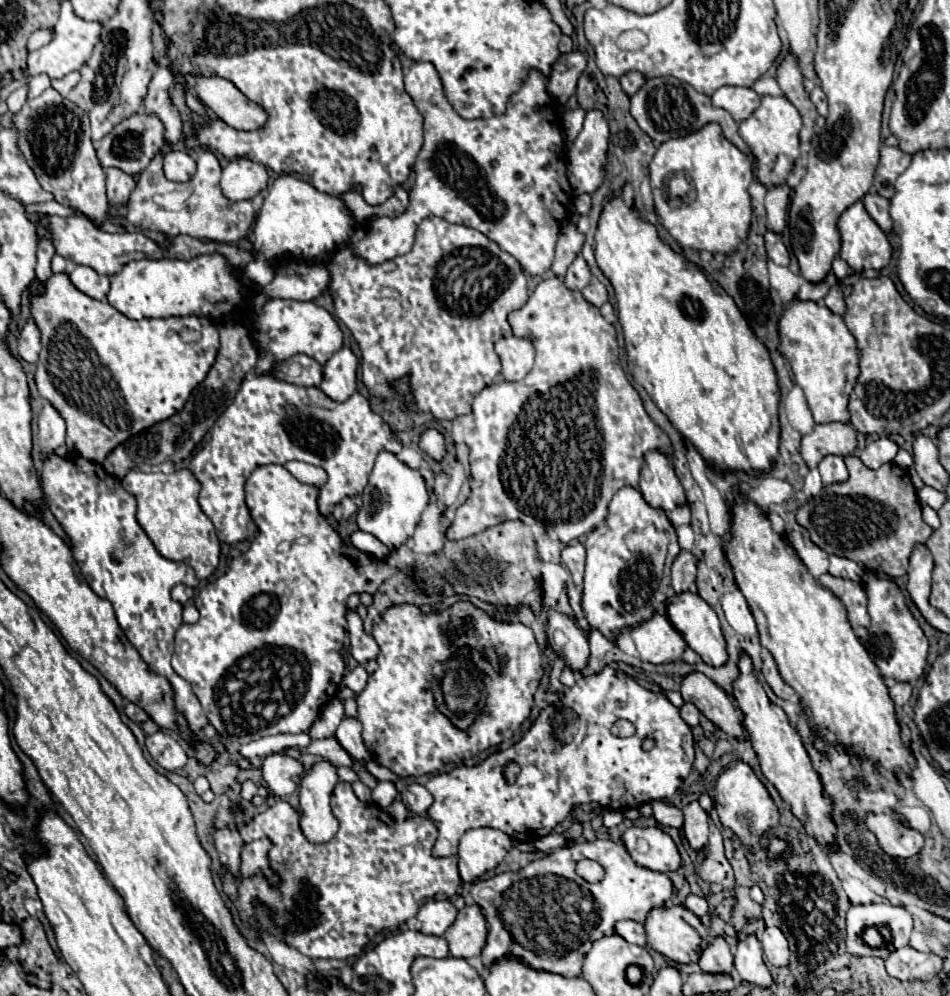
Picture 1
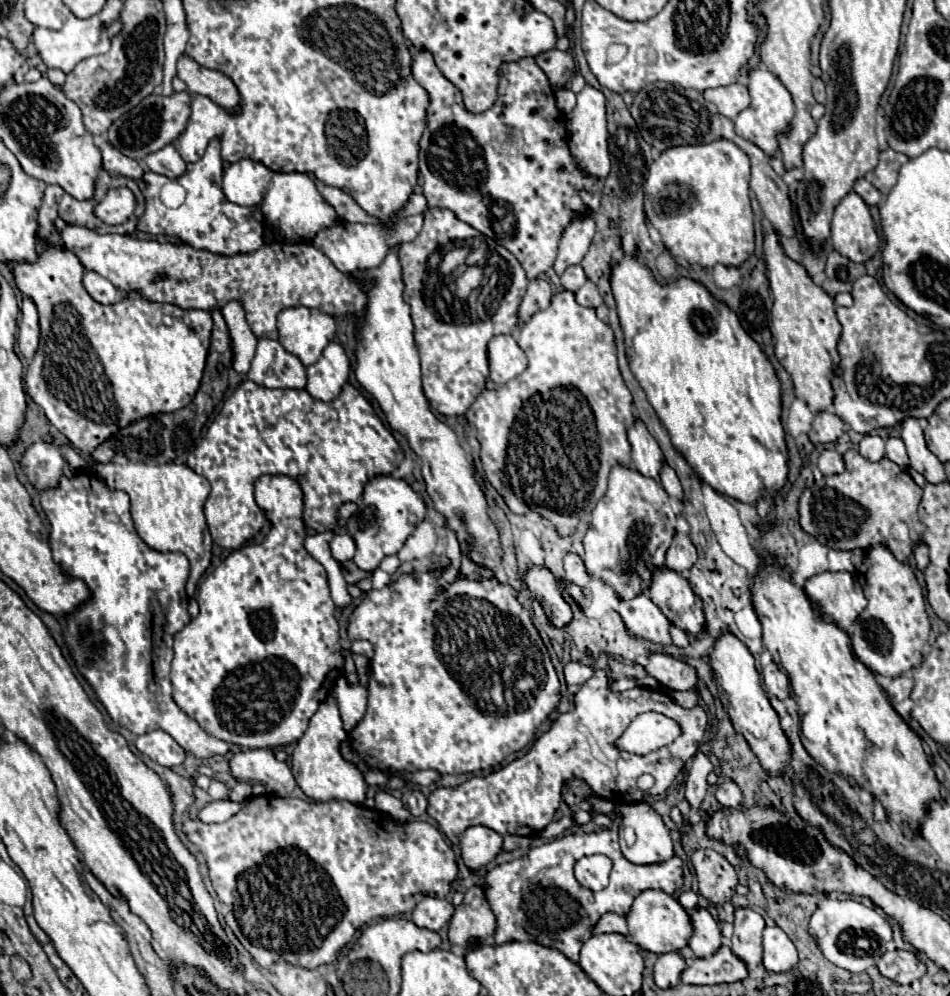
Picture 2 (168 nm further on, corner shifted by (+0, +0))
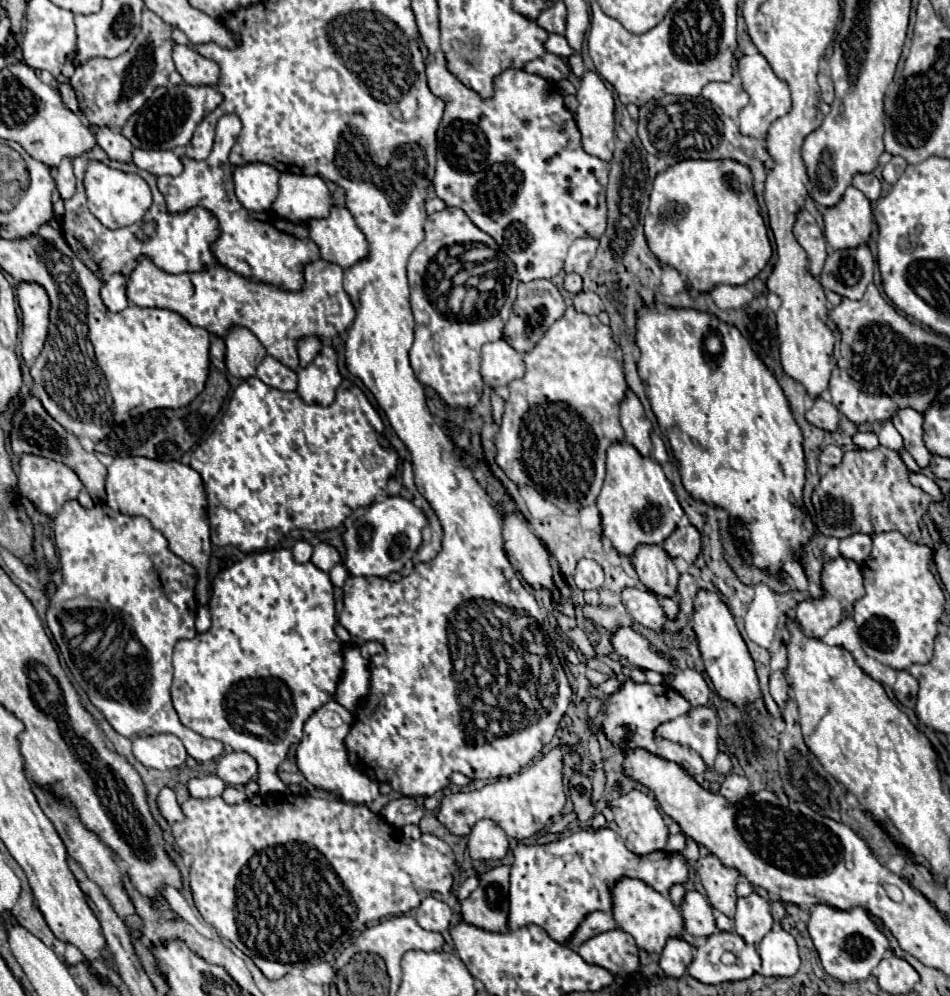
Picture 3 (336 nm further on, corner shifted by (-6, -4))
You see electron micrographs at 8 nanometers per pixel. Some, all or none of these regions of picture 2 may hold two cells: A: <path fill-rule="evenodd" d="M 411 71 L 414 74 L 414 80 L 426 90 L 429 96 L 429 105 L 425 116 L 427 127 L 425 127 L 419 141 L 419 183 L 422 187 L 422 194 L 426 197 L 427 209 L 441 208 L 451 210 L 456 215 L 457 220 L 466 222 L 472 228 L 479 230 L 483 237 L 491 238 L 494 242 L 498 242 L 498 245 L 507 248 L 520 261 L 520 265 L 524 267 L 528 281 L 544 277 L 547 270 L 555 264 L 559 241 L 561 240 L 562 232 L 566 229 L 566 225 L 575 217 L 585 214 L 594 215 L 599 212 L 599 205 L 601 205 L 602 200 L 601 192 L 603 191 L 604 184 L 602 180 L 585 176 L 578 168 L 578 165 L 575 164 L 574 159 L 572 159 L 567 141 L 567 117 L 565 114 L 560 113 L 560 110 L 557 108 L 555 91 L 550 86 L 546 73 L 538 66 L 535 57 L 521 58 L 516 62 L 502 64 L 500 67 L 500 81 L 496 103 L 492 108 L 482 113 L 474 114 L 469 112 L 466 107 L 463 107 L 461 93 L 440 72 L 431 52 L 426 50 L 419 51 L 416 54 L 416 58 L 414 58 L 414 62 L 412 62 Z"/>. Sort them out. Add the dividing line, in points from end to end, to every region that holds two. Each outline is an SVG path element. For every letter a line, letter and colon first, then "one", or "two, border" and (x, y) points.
A: one

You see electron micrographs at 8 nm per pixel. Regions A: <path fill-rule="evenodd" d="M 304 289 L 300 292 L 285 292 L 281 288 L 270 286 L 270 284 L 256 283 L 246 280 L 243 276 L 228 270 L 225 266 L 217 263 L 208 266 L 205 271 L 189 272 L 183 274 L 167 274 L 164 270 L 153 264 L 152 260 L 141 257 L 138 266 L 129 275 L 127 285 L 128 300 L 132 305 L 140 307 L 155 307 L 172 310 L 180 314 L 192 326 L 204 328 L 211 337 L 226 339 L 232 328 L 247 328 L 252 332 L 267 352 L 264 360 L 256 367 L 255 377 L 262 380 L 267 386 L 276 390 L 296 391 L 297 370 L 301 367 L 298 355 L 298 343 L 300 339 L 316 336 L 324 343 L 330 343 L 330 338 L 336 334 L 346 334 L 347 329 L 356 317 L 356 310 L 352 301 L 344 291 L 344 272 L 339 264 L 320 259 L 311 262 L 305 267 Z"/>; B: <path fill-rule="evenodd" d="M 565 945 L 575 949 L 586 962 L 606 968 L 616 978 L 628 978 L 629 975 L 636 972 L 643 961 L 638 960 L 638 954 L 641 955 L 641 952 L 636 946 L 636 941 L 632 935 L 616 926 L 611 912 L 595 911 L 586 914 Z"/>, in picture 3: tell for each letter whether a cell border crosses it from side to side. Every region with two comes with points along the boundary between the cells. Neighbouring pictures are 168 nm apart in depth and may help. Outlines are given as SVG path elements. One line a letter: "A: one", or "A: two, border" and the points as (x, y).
A: two, border (266, 355), (275, 357), (296, 371)
B: two, border (617, 927), (596, 933), (586, 939), (576, 950)

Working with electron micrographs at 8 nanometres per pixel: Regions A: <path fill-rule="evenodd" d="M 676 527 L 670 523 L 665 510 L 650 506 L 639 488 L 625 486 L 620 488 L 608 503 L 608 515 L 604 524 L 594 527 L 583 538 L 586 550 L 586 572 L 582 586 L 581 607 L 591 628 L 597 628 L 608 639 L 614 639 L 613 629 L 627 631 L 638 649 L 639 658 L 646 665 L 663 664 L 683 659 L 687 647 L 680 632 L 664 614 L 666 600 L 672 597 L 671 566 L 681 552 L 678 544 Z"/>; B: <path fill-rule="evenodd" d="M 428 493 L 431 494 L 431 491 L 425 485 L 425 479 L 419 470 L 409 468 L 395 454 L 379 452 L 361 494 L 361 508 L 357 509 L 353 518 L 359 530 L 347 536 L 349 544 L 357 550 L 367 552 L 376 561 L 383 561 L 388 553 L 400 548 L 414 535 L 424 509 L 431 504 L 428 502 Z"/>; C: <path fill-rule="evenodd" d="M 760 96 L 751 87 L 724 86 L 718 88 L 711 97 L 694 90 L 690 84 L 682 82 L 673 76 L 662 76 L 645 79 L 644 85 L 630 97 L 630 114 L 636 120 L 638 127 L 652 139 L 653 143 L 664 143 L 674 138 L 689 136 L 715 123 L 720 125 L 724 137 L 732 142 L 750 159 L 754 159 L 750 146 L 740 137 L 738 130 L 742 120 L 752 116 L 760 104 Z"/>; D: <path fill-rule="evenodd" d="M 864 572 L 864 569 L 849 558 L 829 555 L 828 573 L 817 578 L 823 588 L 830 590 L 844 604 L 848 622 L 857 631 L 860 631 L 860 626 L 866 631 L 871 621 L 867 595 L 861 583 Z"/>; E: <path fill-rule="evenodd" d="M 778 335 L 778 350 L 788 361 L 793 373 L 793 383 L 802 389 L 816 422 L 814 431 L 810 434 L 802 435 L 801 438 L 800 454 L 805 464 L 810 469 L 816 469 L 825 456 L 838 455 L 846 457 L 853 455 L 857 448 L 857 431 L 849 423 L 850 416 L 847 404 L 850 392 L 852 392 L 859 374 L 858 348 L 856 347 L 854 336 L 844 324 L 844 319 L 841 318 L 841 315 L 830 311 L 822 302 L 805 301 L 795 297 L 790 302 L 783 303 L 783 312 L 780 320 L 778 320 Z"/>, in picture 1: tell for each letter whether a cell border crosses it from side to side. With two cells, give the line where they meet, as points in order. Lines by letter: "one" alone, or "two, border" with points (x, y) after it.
A: two, border (663, 612), (655, 611), (642, 622), (626, 630)
B: two, border (359, 529), (372, 534), (389, 552)
C: two, border (711, 97), (710, 101), (714, 106), (722, 107), (738, 123)
D: two, border (828, 573), (844, 578), (860, 583)
E: two, border (848, 422), (830, 421), (816, 423)

